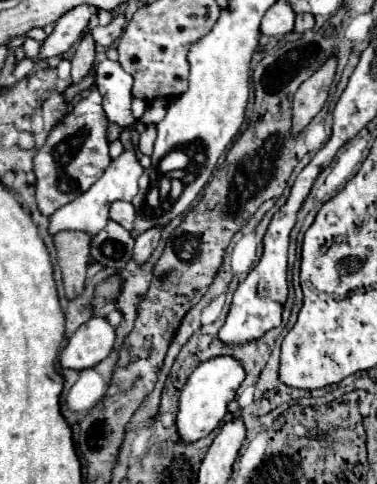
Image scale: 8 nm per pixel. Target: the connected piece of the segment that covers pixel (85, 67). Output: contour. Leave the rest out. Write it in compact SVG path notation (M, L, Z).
M90 31L84 33L74 57L72 57L72 81L78 83L82 77L86 77L92 69L92 63L94 63L94 39L90 35Z

